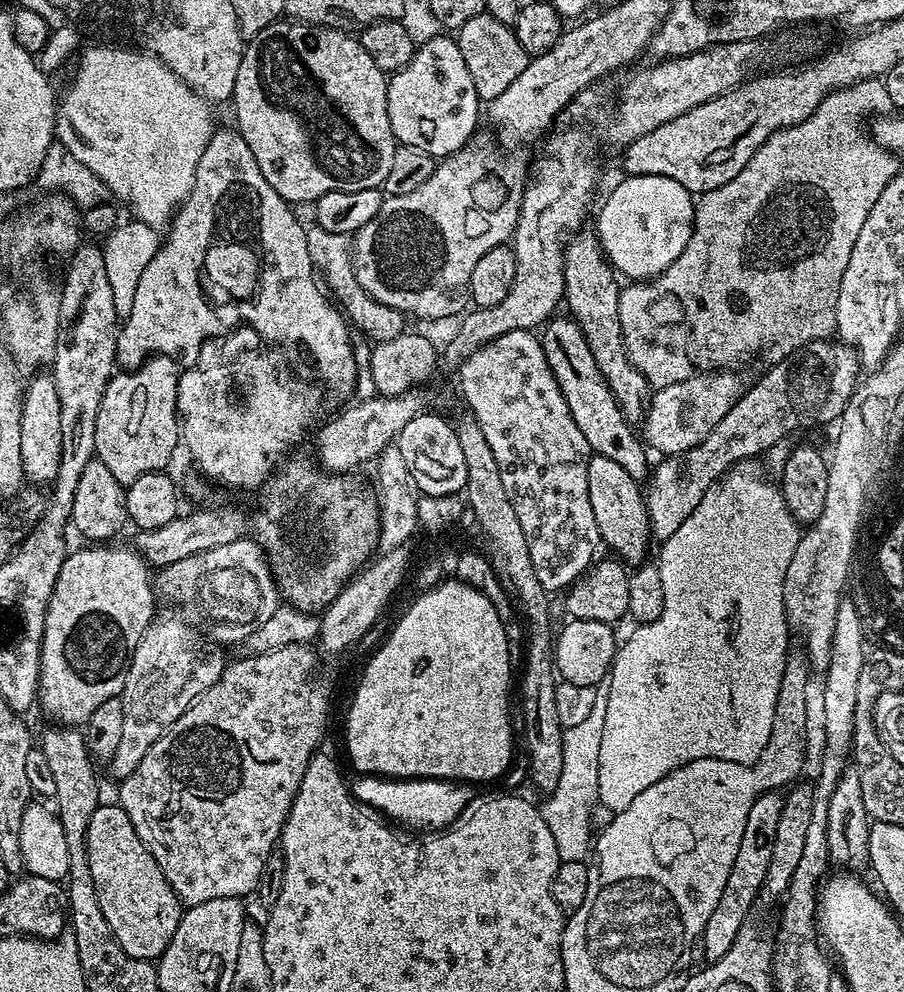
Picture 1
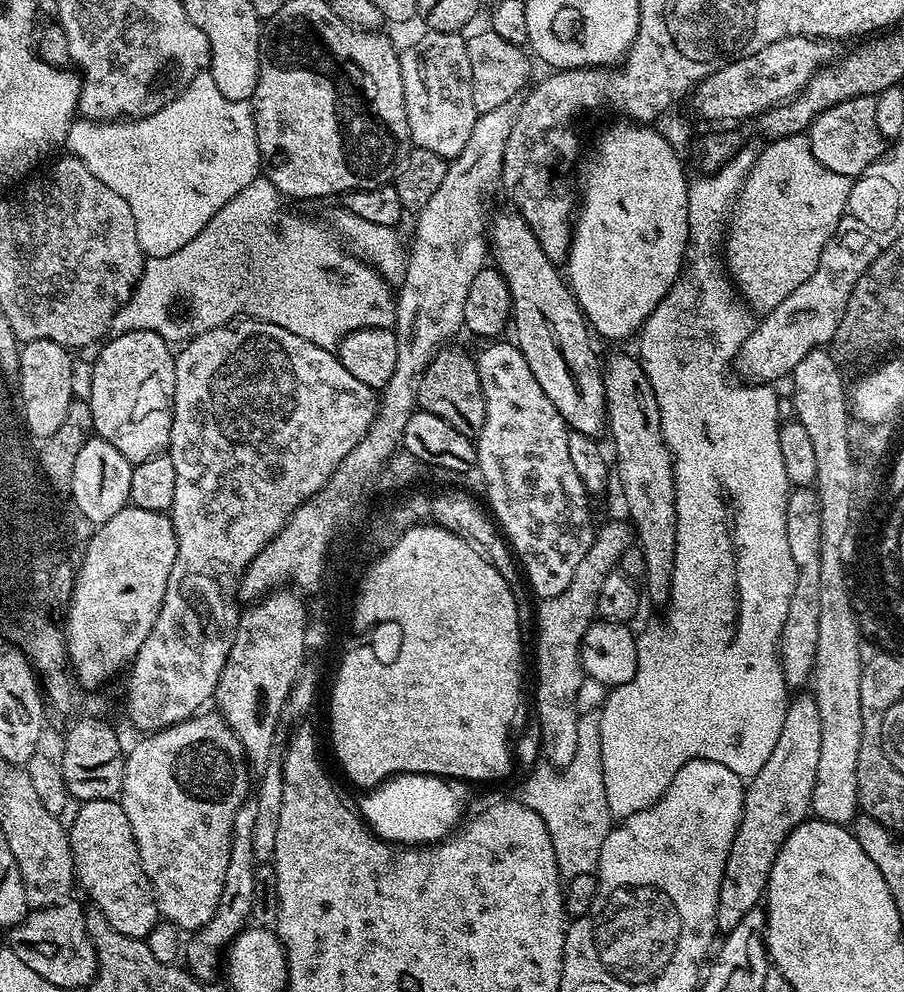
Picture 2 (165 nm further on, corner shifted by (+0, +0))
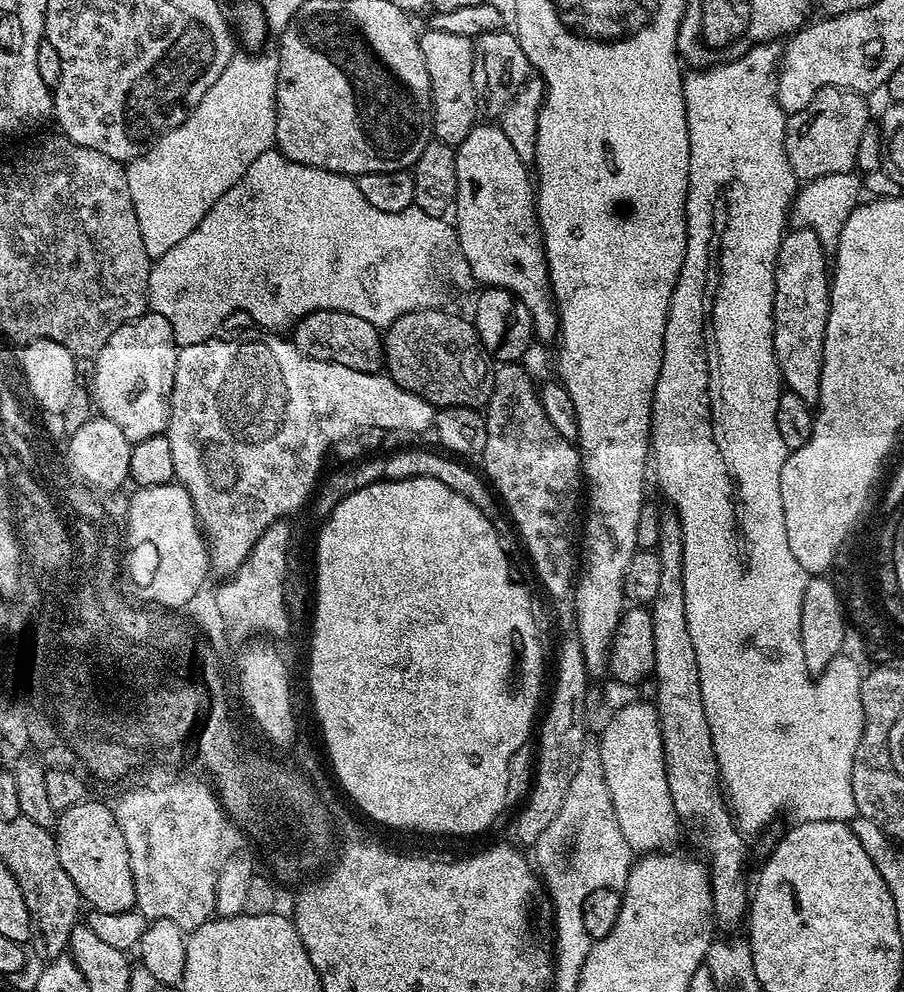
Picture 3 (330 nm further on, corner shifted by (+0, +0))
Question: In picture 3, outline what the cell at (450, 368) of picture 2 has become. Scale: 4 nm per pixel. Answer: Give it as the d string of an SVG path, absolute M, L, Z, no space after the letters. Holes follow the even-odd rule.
M443 307L420 308L417 312L402 314L383 333L386 372L398 386L421 396L434 406L466 406L483 409L494 390L494 361L476 333L471 319L443 312Z

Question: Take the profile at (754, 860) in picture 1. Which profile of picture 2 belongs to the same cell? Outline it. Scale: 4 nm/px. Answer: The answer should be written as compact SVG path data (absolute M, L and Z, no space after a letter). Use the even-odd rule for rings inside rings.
M811 694L793 695L784 711L782 734L778 734L778 742L774 742L774 750L770 750L766 766L762 766L762 770L758 770L758 774L751 777L746 784L742 818L736 828L730 854L726 858L724 877L718 890L716 926L721 933L734 930L734 926L742 922L745 914L750 914L750 910L757 908L765 899L770 870L774 866L778 850L784 845L785 838L792 833L793 828L809 819L814 778L818 774L818 750L822 750L822 722L818 718L818 702Z

